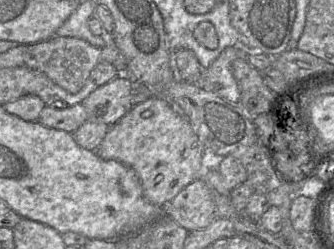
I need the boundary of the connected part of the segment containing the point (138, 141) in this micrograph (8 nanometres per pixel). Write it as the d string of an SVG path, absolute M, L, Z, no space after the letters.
M151 97L133 106L116 124L110 126L95 152L103 160L116 160L133 169L139 178L143 196L156 206L167 206L184 187L203 176L204 145L189 121L160 97Z

